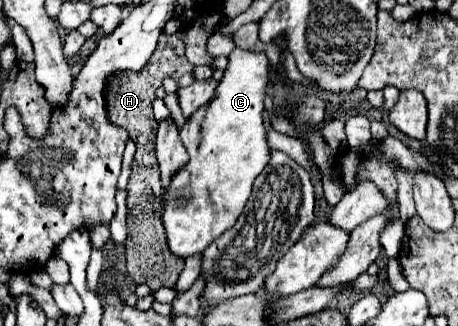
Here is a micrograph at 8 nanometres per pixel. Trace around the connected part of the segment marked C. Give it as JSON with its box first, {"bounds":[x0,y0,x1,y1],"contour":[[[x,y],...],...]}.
{"bounds":[159,49,269,259],"contour":[[[233,49],[215,97],[197,109],[181,127],[181,141],[189,153],[189,161],[171,177],[171,183],[159,195],[161,221],[173,255],[183,259],[199,255],[223,235],[243,211],[253,181],[269,163],[269,147],[261,117],[267,83],[269,61],[265,53]]]}

